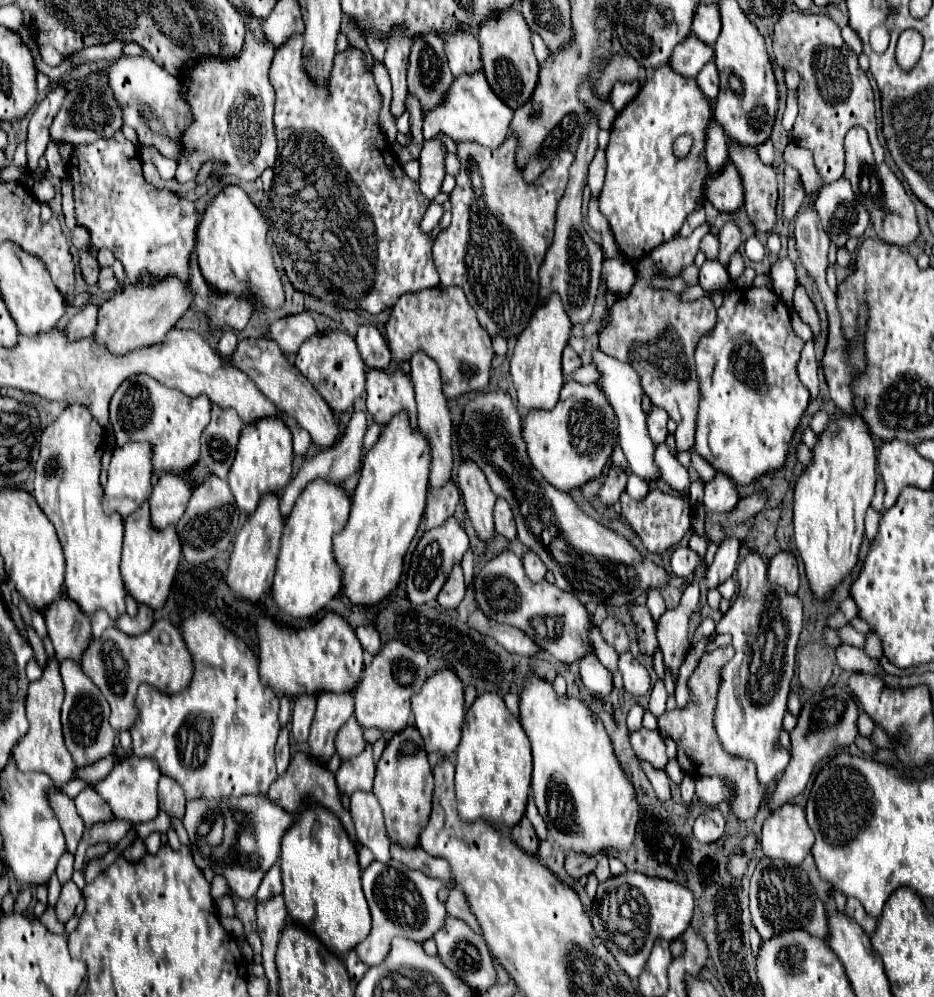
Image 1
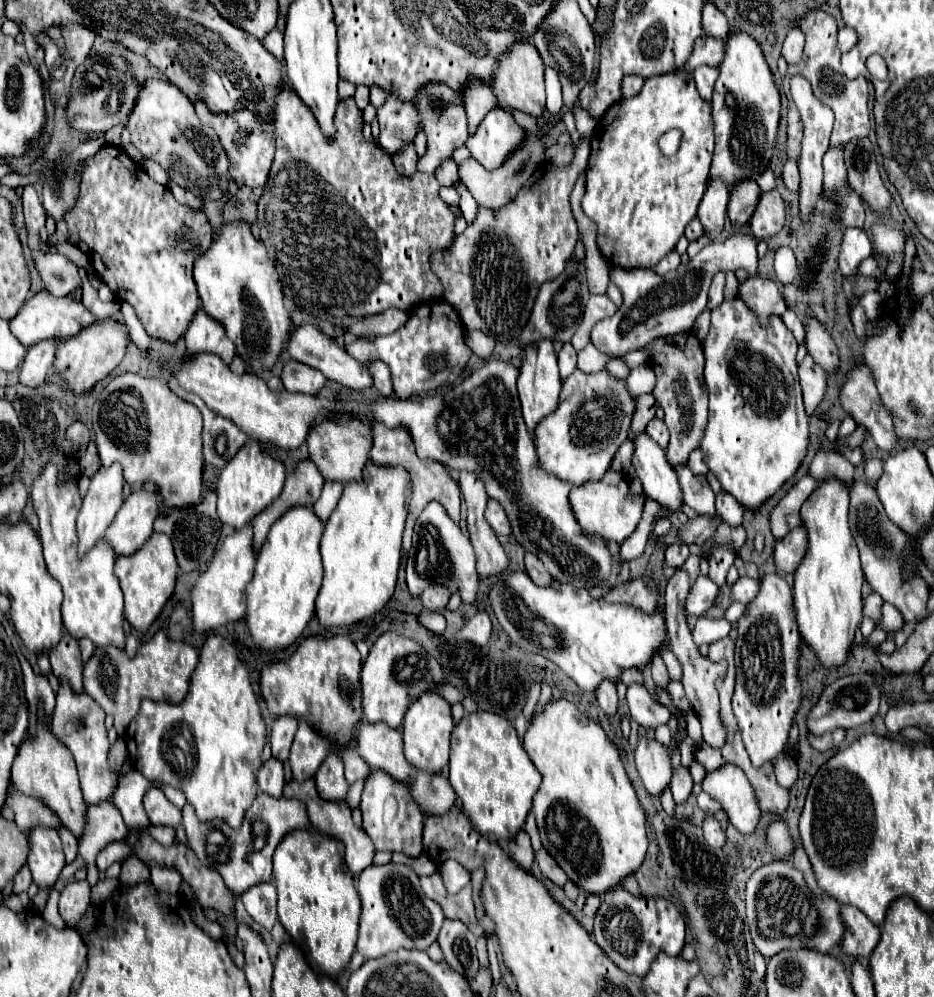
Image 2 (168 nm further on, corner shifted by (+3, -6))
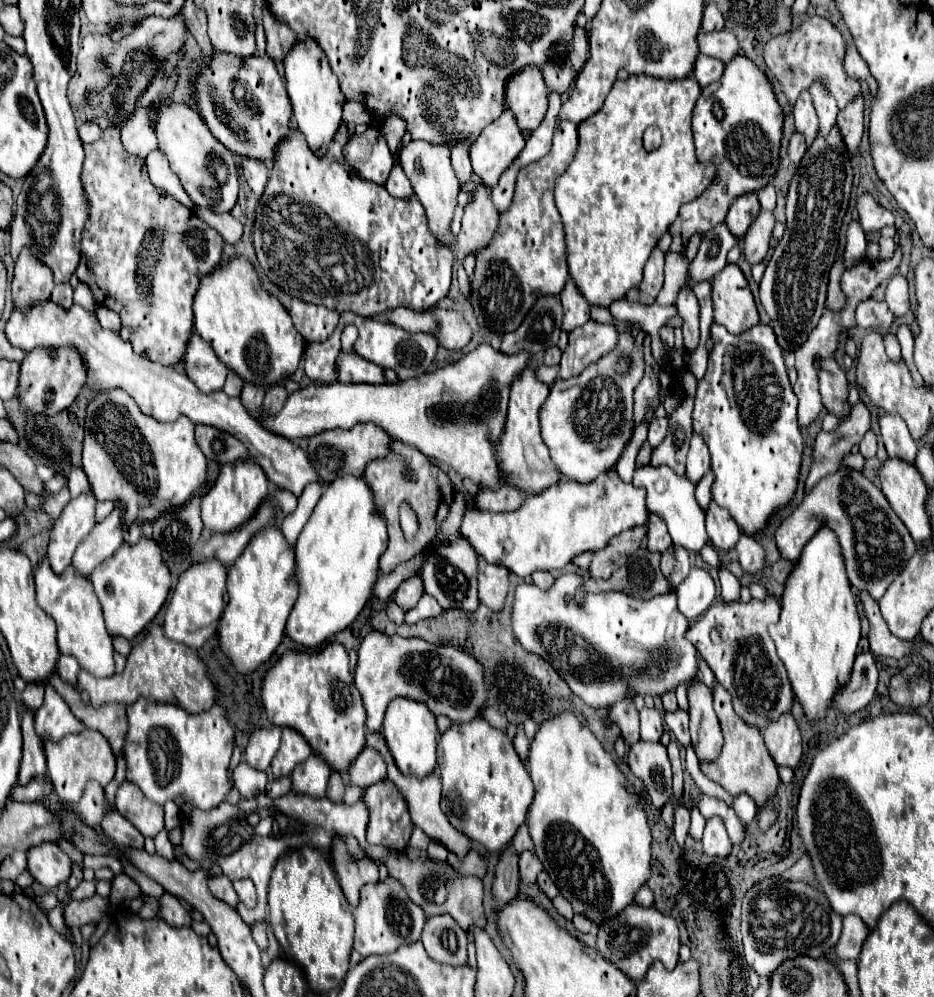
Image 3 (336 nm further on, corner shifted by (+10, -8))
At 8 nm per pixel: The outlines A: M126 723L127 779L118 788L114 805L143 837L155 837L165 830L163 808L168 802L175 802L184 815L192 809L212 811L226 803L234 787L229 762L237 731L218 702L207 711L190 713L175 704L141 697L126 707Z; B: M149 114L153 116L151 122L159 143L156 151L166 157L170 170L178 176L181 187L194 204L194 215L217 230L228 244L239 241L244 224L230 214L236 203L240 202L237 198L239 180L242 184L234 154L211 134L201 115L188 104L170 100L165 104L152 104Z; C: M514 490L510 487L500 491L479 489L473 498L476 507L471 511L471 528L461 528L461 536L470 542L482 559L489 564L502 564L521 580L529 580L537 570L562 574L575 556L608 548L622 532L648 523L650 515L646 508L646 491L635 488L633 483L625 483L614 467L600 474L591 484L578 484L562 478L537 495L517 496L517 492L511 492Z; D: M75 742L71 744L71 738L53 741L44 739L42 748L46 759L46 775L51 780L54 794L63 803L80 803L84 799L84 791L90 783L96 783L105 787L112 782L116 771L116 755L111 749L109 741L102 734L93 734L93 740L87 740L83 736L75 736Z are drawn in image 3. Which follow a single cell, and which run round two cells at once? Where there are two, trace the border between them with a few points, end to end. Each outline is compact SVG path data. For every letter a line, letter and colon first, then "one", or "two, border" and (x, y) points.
A: two, border (126, 780), (128, 779), (134, 783), (147, 798), (163, 805)
B: two, border (194, 207), (208, 207), (218, 213), (229, 213)
C: two, border (523, 496), (520, 505), (514, 511), (494, 513), (476, 507)
D: one

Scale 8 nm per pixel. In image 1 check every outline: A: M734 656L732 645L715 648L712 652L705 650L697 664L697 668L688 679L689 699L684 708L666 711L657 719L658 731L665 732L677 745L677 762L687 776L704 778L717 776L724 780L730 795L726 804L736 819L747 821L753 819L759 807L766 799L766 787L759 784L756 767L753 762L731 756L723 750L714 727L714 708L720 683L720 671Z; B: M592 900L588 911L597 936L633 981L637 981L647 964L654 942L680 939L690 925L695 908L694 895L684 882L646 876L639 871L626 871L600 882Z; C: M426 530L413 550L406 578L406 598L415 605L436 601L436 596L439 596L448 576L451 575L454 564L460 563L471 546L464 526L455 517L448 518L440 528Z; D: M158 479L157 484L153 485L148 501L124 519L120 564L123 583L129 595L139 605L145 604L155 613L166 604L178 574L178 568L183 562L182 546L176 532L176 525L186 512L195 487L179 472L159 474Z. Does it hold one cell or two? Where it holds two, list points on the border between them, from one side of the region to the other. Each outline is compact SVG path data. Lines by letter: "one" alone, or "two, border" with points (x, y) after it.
A: one
B: one
C: one
D: two, border (148, 502), (151, 523), (156, 528), (175, 525)

